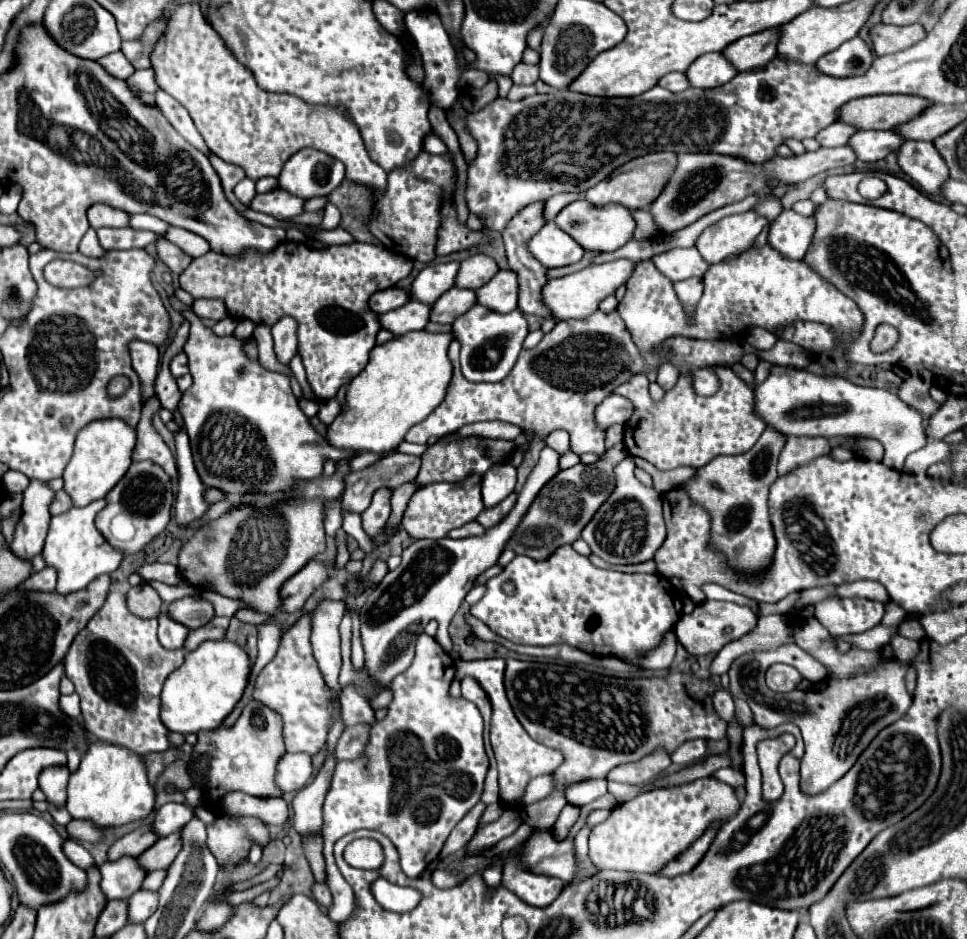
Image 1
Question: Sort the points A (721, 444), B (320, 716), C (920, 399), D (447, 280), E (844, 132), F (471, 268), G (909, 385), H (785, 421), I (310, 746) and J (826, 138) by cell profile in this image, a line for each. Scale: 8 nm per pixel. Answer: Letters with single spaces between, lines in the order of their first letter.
A
B I
C G
D
E J
F
H

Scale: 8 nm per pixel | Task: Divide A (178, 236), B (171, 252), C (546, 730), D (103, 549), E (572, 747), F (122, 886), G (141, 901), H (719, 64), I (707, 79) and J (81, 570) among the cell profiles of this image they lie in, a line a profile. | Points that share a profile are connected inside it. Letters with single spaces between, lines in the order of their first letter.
A
B
C E
D J
F
G
H I

